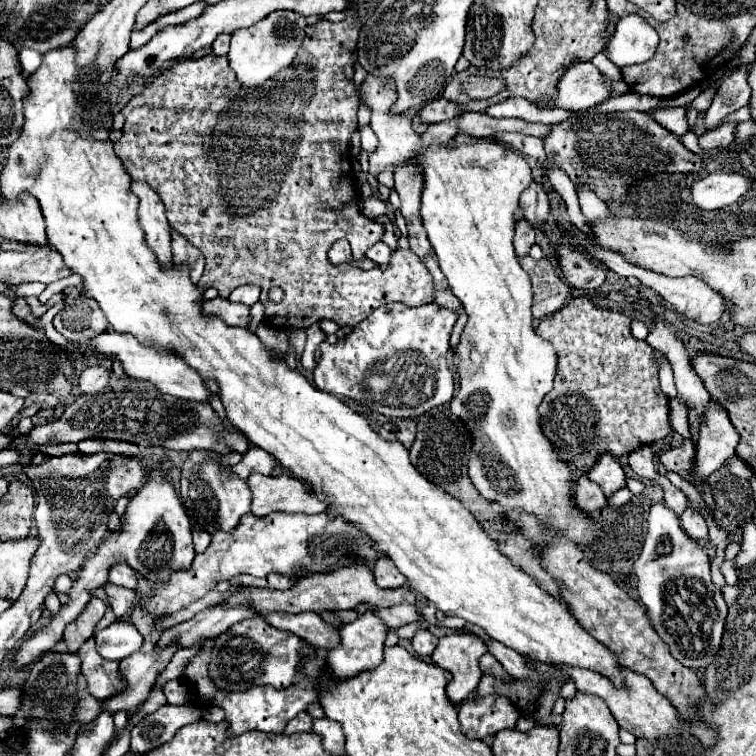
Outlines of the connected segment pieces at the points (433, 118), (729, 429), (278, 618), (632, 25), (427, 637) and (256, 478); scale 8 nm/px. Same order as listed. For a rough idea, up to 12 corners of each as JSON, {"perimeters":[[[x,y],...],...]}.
{"perimeters":[[[443,97],[419,111],[421,123],[453,119],[455,105]],[[711,399],[695,457],[697,475],[709,477],[735,455],[739,433]],[[269,613],[275,629],[299,635],[317,649],[341,643],[339,629],[317,613]],[[639,15],[617,21],[605,55],[619,69],[655,55],[659,35]],[[417,631],[411,639],[417,655],[431,655],[437,635]],[[249,475],[251,513],[323,513],[303,481]]]}

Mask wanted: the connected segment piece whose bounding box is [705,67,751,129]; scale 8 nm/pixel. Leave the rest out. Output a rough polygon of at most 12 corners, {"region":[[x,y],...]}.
{"region":[[747,67],[721,81],[705,129],[715,129],[723,117],[745,107],[751,89]]}

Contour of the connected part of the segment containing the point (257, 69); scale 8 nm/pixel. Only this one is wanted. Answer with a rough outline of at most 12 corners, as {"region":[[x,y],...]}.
{"region":[[275,11],[231,37],[229,63],[243,85],[291,65],[305,17]]}

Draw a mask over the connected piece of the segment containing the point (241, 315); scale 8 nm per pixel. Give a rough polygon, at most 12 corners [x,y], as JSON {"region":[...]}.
{"region":[[223,297],[203,303],[207,315],[221,317],[227,325],[249,327],[251,313],[243,303]]}

